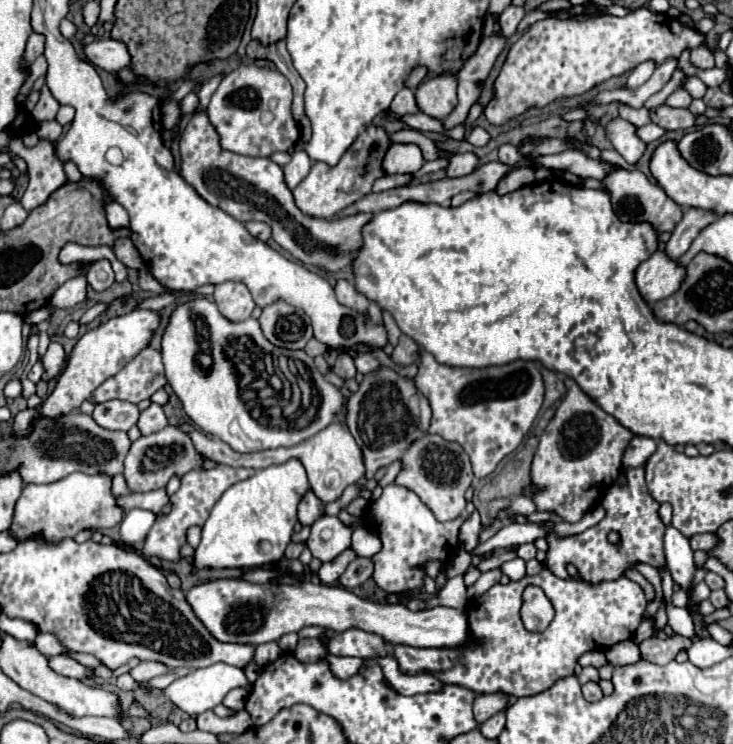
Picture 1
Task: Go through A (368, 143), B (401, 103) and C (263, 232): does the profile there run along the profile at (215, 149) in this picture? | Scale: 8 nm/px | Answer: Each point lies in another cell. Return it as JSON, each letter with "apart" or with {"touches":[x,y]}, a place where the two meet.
{"A":{"touches":[304,211]},"B":"apart","C":{"touches":[262,222]}}

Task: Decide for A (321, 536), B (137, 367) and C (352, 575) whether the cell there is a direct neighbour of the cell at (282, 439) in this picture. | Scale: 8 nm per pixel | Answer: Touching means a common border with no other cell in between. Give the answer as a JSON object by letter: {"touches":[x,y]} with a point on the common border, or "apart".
{"A":"apart","B":{"touches":[163,367]},"C":"apart"}

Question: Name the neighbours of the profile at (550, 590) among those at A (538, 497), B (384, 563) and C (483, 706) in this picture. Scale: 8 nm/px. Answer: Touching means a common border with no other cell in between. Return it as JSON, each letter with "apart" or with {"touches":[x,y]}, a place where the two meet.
{"A":"apart","B":"apart","C":{"touches":[493,692]}}

